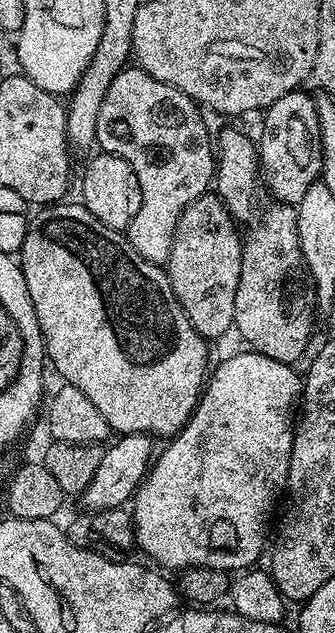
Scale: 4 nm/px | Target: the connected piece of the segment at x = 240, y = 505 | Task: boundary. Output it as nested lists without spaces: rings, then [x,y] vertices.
[[[254,351],[247,353],[235,353],[227,357],[219,366],[214,366],[209,380],[199,398],[199,406],[196,407],[186,425],[166,442],[167,450],[154,458],[153,464],[147,470],[147,476],[139,484],[133,498],[133,520],[135,522],[135,543],[141,550],[144,549],[152,557],[156,566],[164,570],[176,569],[221,569],[224,571],[246,571],[256,564],[259,556],[264,556],[263,528],[271,521],[271,512],[275,509],[275,500],[280,500],[284,492],[287,476],[289,475],[289,459],[293,447],[293,414],[297,409],[297,402],[301,397],[301,377],[294,373],[291,365],[281,363],[277,359],[269,359],[269,355],[261,355]]]

